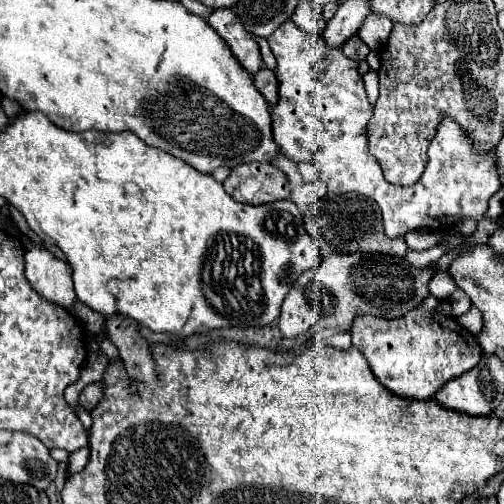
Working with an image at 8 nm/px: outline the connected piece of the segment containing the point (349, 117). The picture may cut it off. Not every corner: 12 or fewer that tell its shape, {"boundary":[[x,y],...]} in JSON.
{"boundary":[[286,20],[268,38],[280,152],[372,198],[388,238],[482,220],[498,160],[442,116],[414,186],[368,150],[358,62]]}

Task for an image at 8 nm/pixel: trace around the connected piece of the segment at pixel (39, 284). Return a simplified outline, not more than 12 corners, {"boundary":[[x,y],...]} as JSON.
{"boundary":[[42,246],[24,254],[38,296],[74,308],[72,268]]}

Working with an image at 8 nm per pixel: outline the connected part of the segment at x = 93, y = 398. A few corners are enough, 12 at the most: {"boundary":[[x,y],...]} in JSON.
{"boundary":[[102,382],[88,384],[80,394],[80,406],[94,410],[104,394]]}

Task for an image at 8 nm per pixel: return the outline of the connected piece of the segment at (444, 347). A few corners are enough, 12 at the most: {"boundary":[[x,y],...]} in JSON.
{"boundary":[[358,316],[378,382],[428,400],[482,358],[454,316]]}

